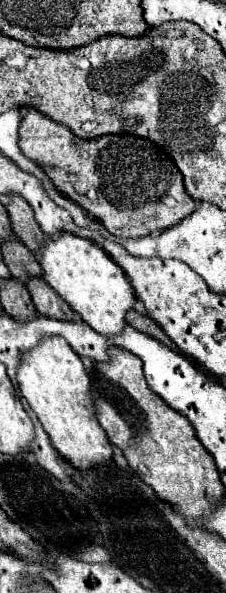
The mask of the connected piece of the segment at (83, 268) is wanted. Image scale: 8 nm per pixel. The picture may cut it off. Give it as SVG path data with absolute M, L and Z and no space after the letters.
M59 234L57 240L45 240L41 256L43 280L101 336L117 336L125 326L125 314L133 310L135 292L125 272L93 242L73 234Z

